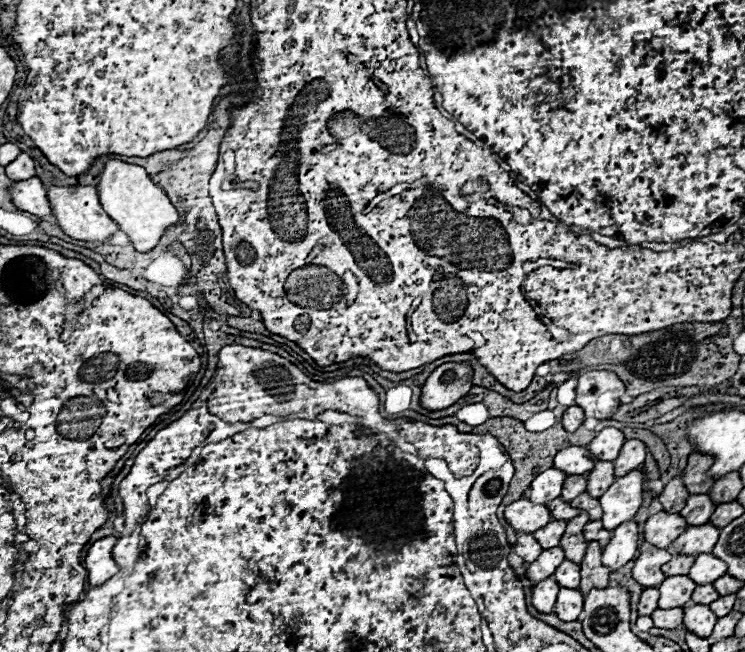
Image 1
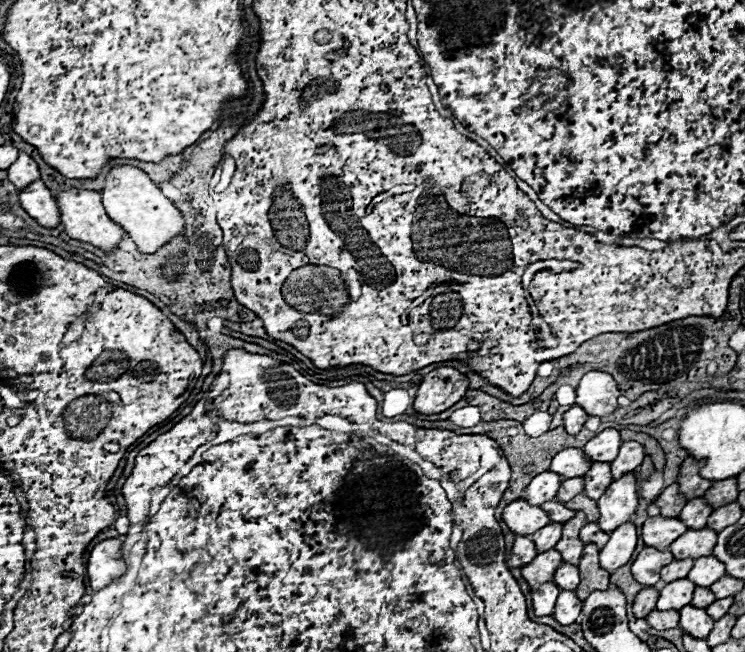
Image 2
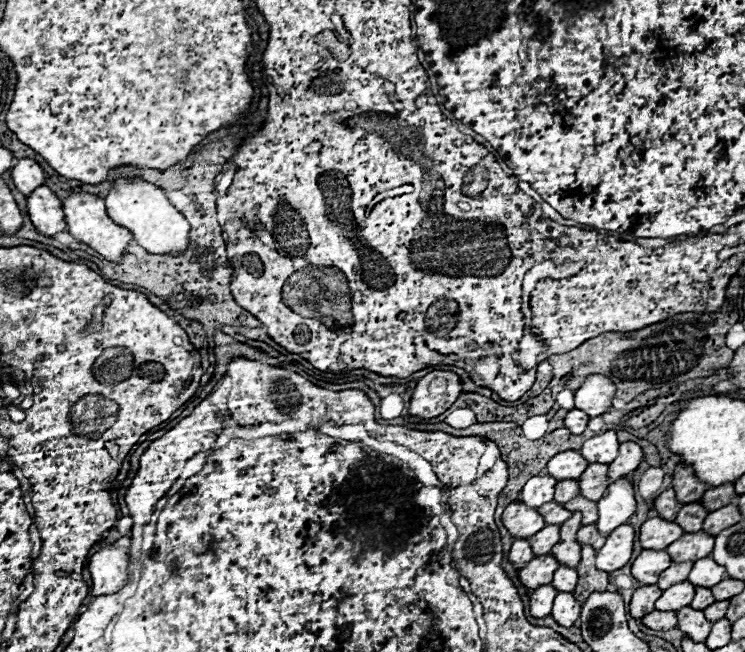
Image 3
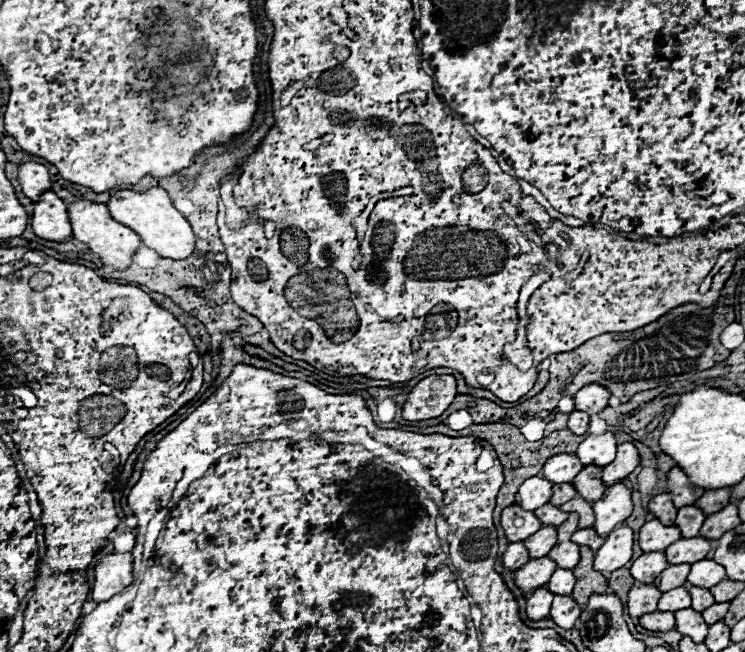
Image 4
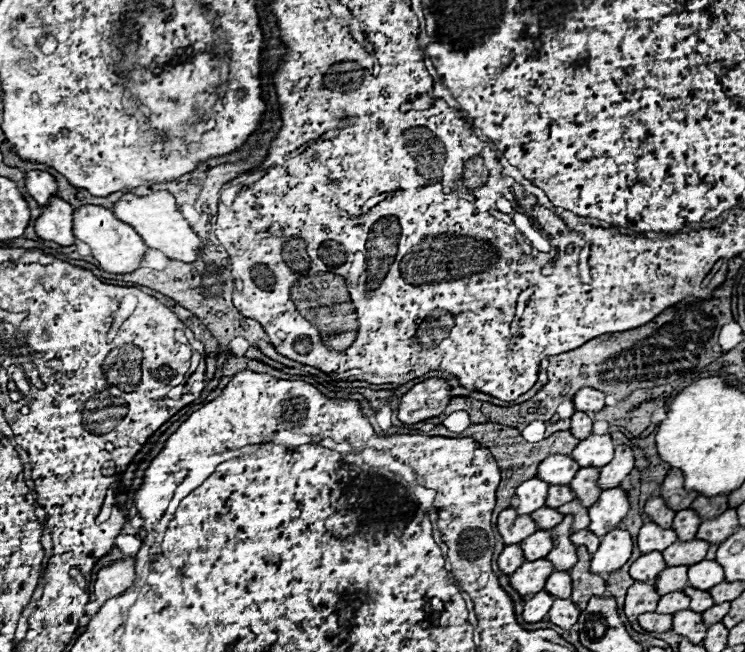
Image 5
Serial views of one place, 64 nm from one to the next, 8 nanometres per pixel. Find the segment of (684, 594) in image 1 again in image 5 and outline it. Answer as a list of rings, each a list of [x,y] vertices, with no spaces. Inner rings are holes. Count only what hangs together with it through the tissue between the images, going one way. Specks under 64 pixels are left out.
[[[676,590],[676,592],[670,592],[670,594],[664,594],[658,602],[658,608],[656,612],[658,614],[674,614],[674,612],[680,612],[680,610],[686,610],[690,606],[690,598]]]

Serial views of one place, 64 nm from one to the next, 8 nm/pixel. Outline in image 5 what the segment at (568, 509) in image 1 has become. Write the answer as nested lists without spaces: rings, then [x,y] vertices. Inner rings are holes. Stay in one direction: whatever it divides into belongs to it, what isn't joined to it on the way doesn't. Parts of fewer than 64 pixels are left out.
[[[544,506],[542,510],[534,510],[530,516],[538,524],[540,530],[552,530],[552,526],[564,520],[564,514],[558,514],[556,508],[548,508],[548,506]]]

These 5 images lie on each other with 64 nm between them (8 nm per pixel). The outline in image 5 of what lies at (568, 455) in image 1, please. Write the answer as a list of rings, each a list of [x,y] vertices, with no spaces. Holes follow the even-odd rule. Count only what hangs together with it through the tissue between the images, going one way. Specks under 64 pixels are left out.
[[[554,454],[542,460],[542,464],[538,466],[536,478],[544,478],[544,482],[548,484],[562,486],[572,482],[572,478],[576,476],[576,470],[580,470],[580,466],[576,466],[576,460],[572,460],[566,454]]]

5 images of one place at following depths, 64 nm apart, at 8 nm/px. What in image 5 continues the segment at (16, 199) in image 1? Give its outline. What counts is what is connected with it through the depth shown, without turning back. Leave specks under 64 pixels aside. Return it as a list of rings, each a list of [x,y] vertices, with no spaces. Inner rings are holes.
[[[52,196],[46,206],[42,206],[42,214],[34,222],[34,230],[40,238],[52,240],[60,246],[74,244],[72,234],[72,212],[74,208],[58,196]]]

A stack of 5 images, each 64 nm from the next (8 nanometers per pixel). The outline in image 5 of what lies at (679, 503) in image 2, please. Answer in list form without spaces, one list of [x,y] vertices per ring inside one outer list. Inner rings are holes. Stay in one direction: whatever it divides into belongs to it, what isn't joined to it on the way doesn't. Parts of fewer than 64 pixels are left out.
[[[660,496],[648,498],[648,502],[644,506],[644,512],[648,514],[648,518],[652,522],[656,522],[662,528],[670,528],[672,526],[672,520],[674,520],[674,514],[676,514],[672,508],[666,506],[664,498],[660,498]]]

